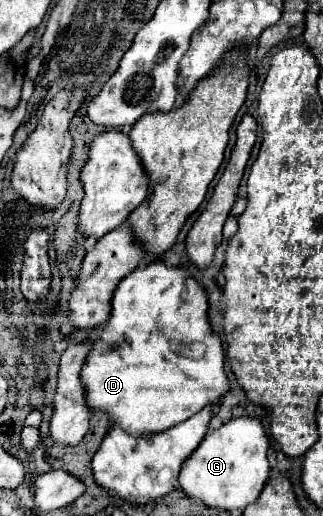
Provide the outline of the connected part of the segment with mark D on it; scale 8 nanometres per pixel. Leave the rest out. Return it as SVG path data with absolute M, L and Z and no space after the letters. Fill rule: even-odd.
M164 259L148 261L128 273L114 293L110 319L84 363L82 381L88 407L108 413L112 423L136 435L166 431L186 421L208 403L220 401L230 389L230 383L224 373L222 341L208 321L208 293L204 285L186 271L168 267ZM172 343L178 343L180 351L174 351Z

